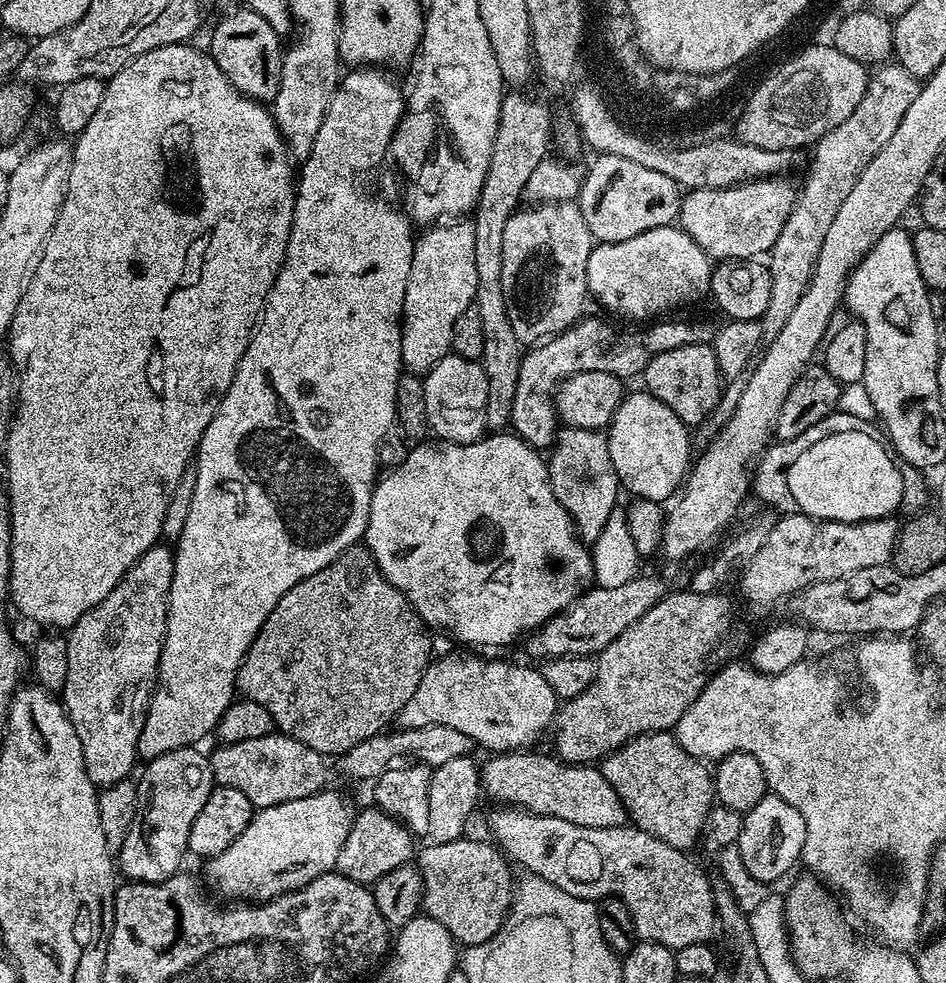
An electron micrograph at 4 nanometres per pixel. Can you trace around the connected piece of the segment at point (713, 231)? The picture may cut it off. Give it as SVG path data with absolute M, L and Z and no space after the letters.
M779 175L766 176L759 180L747 180L744 184L735 184L729 188L693 188L683 193L680 202L679 227L683 228L709 258L716 262L725 260L755 260L771 253L778 234L790 210L796 205L798 188L788 180L780 180Z

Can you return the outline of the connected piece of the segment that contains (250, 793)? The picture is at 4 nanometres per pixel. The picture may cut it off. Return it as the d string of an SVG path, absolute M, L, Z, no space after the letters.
M273 734L250 738L250 742L220 744L217 749L210 756L213 781L221 788L242 790L242 794L250 798L253 809L278 806L282 802L310 798L315 792L325 791L325 757L289 736Z

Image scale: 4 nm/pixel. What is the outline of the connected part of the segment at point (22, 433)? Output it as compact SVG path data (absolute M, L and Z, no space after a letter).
M161 43L159 46L149 47L133 58L122 70L118 70L104 85L104 97L102 103L98 106L98 111L94 113L94 118L90 118L86 130L82 130L79 136L75 137L72 150L72 165L70 166L70 178L68 179L68 192L64 195L64 205L60 207L60 213L56 219L56 224L52 227L52 233L48 236L48 241L44 244L44 250L40 253L29 277L28 283L24 286L24 293L18 302L18 310L14 314L12 324L8 327L6 337L6 351L8 357L12 359L12 367L16 370L18 377L18 399L16 402L16 411L12 421L12 429L8 432L8 441L2 450L4 464L8 467L8 501L12 511L12 569L8 579L8 590L10 593L10 604L13 609L20 608L20 612L28 620L33 620L36 624L53 624L53 629L68 630L72 625L82 618L150 550L152 545L157 543L162 536L162 522L166 518L166 506L170 506L170 498L182 478L182 474L193 463L194 453L200 447L200 439L210 426L210 418L218 410L226 390L230 390L230 382L236 373L238 362L246 350L246 346L252 341L253 331L261 319L264 310L264 301L267 300L270 290L274 286L276 276L284 267L284 255L286 246L290 238L292 229L292 215L296 205L296 190L294 187L294 164L290 159L288 146L280 136L280 131L276 125L276 120L272 117L271 111L261 101L252 100L244 96L230 83L226 74L218 70L214 58L207 51L199 52L196 48L191 48L191 43L182 44Z

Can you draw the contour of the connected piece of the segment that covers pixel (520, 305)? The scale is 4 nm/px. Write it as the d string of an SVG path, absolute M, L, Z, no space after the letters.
M559 200L553 204L538 204L528 206L528 209L517 210L513 213L509 221L506 222L506 230L503 231L503 251L502 251L502 293L505 295L506 313L510 318L510 324L514 328L514 334L520 340L521 345L535 346L550 336L557 336L559 332L564 332L571 324L575 324L581 319L582 313L585 311L584 299L589 299L588 283L586 282L586 262L590 262L590 254L594 247L594 241L590 230L586 226L586 218L582 218L582 210L579 203L571 200Z

